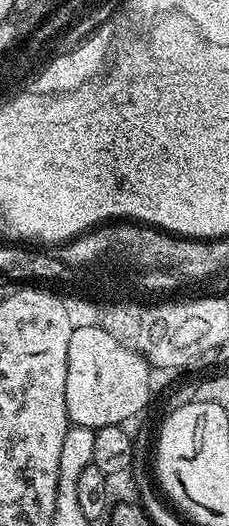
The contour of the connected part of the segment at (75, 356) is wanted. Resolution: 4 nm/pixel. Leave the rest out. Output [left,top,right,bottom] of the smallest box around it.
[66,327,150,431]

